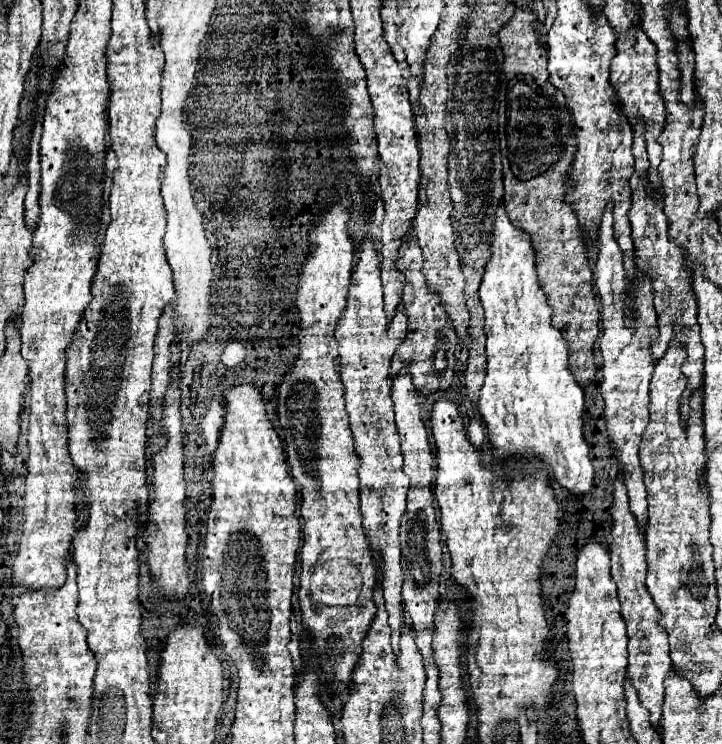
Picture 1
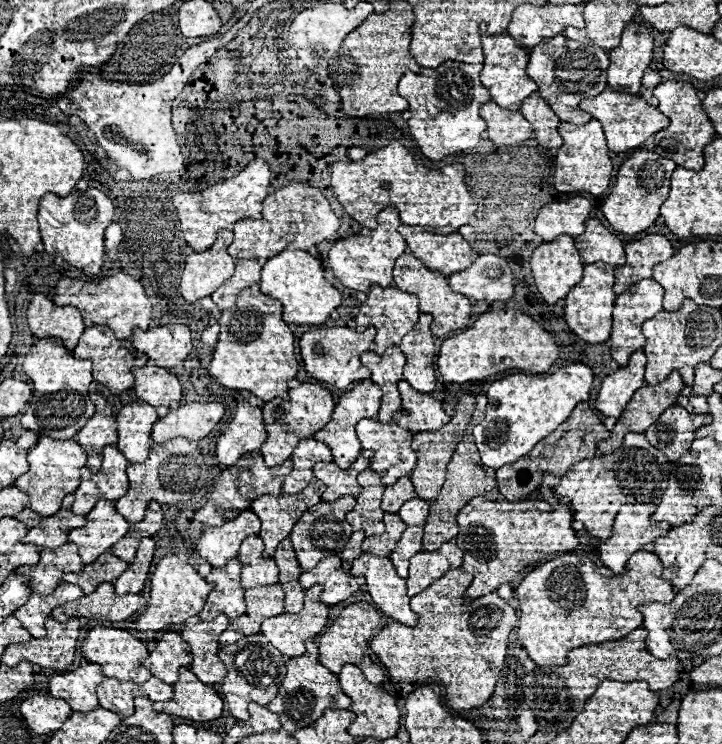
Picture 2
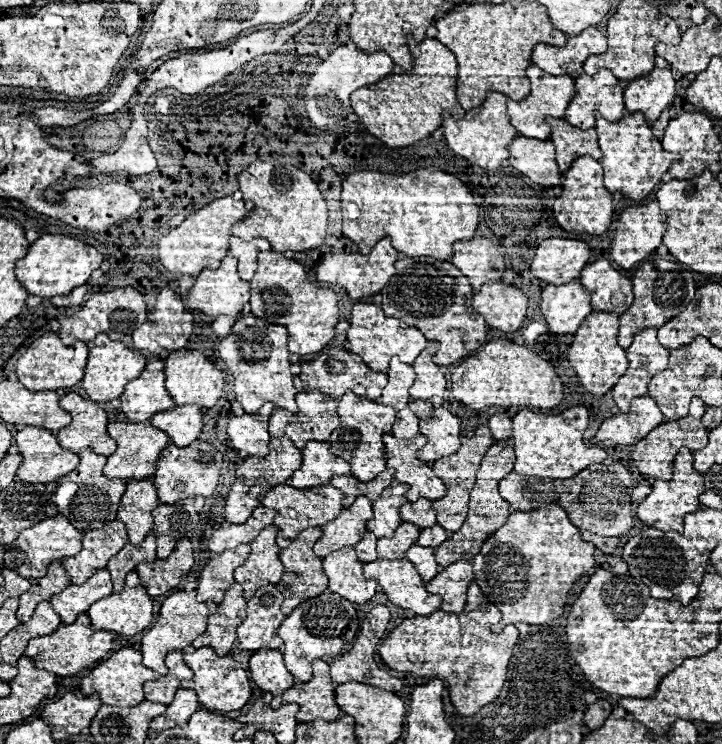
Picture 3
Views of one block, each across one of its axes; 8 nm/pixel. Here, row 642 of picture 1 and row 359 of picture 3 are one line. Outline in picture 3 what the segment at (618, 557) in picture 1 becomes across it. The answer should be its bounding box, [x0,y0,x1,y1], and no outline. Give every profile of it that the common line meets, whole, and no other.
[612,328,670,412]

